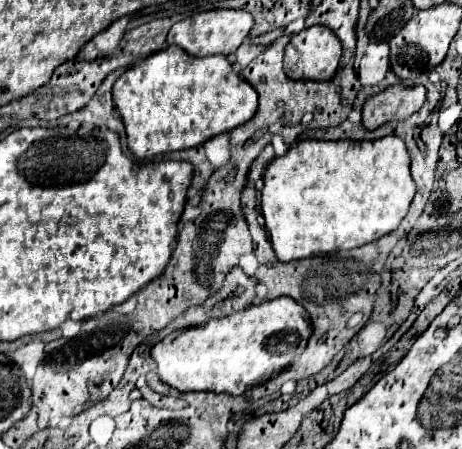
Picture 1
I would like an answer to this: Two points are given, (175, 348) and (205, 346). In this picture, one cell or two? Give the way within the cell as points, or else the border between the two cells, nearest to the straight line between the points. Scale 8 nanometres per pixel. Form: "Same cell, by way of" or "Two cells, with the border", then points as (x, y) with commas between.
Same cell, by way of (190, 353)

